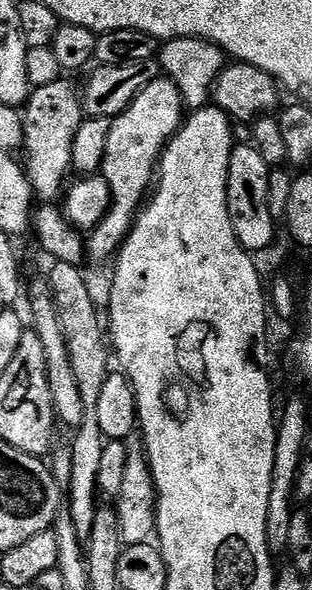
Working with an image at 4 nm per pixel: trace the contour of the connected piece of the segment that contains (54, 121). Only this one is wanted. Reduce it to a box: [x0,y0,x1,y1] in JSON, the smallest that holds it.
[22,79,85,197]

